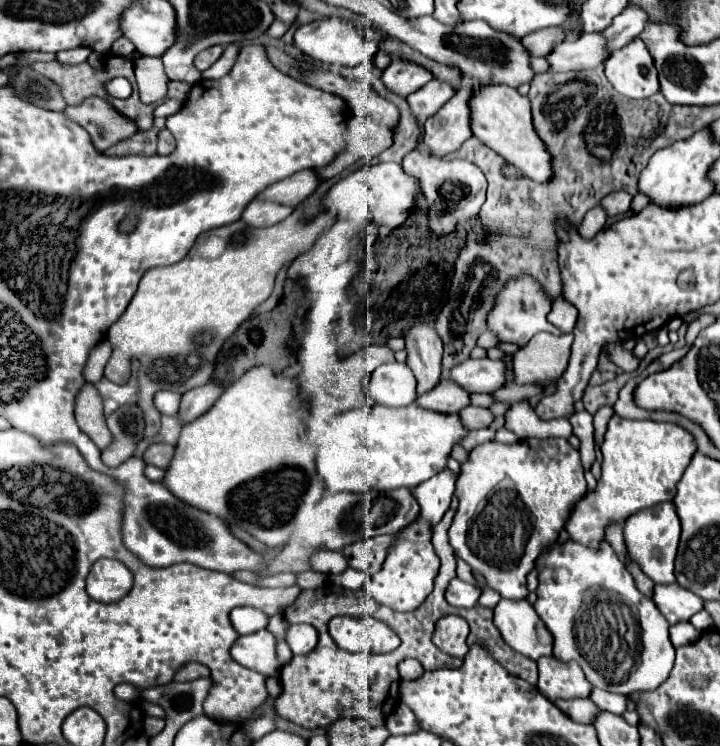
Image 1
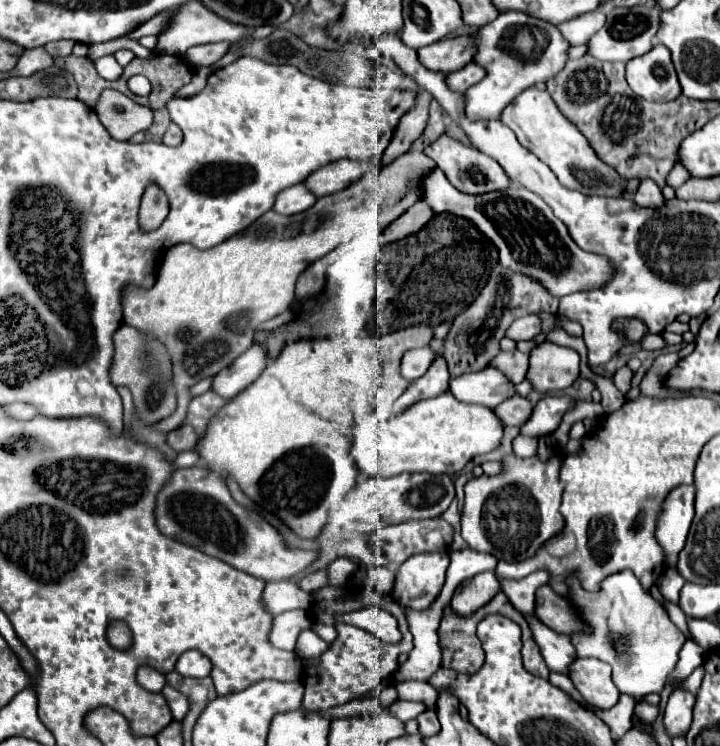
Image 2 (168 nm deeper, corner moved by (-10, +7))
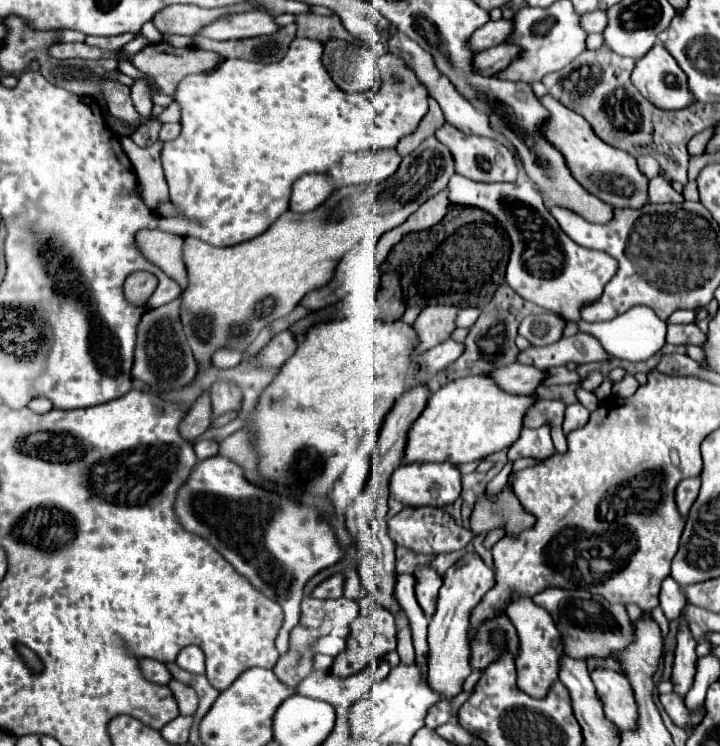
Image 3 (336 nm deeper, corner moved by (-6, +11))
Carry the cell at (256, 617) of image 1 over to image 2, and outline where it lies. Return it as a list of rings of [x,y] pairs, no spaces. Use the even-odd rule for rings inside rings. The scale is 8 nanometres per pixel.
[[[279,581],[267,583],[263,591],[263,604],[267,605],[269,613],[279,615],[291,609],[311,609],[313,595],[299,589],[293,581]]]

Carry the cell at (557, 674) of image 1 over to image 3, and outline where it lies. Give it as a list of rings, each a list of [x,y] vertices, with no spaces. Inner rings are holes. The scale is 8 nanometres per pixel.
[[[605,667],[593,669],[591,679],[599,693],[599,699],[603,701],[607,719],[619,729],[633,729],[637,721],[637,705],[629,681],[621,673]]]

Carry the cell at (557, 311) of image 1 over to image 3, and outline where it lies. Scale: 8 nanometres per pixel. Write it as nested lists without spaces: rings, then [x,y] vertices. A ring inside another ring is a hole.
[[[577,333],[573,337],[563,337],[561,341],[547,347],[529,347],[519,351],[517,363],[535,365],[537,369],[559,367],[569,361],[575,363],[591,363],[591,361],[607,361],[609,355],[603,351],[599,341],[589,333]]]

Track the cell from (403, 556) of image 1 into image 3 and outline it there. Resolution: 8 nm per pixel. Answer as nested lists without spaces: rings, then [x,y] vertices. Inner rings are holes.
[[[421,565],[417,567],[417,571],[413,573],[415,579],[417,579],[417,585],[415,585],[415,595],[417,595],[417,601],[425,613],[427,619],[431,619],[431,615],[435,613],[435,603],[437,603],[437,593],[439,593],[439,587],[443,583],[443,577],[439,573],[435,573],[435,569],[431,565]]]

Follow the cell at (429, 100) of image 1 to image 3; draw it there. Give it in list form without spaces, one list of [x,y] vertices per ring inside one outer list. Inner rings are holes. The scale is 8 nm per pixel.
[[[507,43],[495,45],[491,49],[485,49],[473,55],[473,69],[479,75],[495,75],[497,71],[505,69],[515,55],[517,55],[517,47]]]

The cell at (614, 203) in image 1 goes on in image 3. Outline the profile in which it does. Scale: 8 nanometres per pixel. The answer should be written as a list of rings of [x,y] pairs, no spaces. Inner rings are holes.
[[[665,177],[649,179],[649,201],[651,203],[681,203],[683,197],[677,193]]]

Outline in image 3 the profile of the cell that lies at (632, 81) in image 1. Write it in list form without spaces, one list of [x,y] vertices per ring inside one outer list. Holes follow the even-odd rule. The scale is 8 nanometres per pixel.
[[[659,43],[635,63],[631,81],[647,101],[661,109],[683,109],[693,103],[685,73]]]

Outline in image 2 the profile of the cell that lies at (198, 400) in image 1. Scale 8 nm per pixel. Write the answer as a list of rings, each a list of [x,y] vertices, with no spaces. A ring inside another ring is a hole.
[[[257,343],[241,357],[237,357],[229,367],[217,373],[213,391],[223,397],[235,397],[243,389],[247,389],[267,367],[267,347]]]

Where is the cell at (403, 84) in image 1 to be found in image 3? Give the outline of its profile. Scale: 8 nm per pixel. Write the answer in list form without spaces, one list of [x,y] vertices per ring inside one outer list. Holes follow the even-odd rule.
[[[507,19],[489,21],[487,25],[479,27],[479,29],[473,33],[473,37],[469,37],[467,47],[469,47],[473,53],[477,53],[477,51],[489,49],[489,47],[493,47],[493,45],[499,45],[499,43],[503,43],[503,41],[507,39],[507,35],[511,33],[511,29],[513,29],[513,25],[511,25],[511,21],[507,21]]]

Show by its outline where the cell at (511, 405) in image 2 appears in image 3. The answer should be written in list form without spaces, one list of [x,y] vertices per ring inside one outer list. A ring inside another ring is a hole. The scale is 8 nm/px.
[[[535,399],[531,409],[527,409],[527,417],[523,419],[525,427],[539,427],[543,423],[549,421],[551,425],[551,437],[553,437],[553,445],[557,453],[565,453],[567,451],[567,439],[563,435],[563,411],[565,411],[565,403],[563,401],[553,401],[553,399]]]

